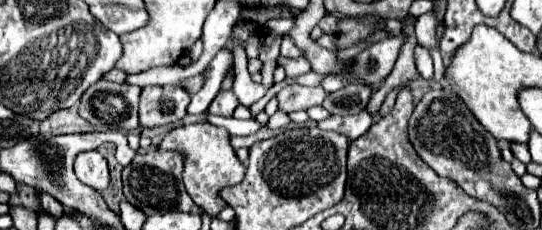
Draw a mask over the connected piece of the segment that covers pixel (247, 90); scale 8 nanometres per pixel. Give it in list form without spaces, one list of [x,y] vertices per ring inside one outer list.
[[[237,42],[235,43],[233,65],[236,78],[234,78],[232,90],[234,90],[234,94],[238,96],[238,102],[240,102],[242,106],[250,106],[250,104],[254,104],[256,100],[260,100],[260,98],[268,92],[268,88],[266,88],[264,84],[252,82],[250,72],[248,72],[247,68],[248,58],[246,52]]]

